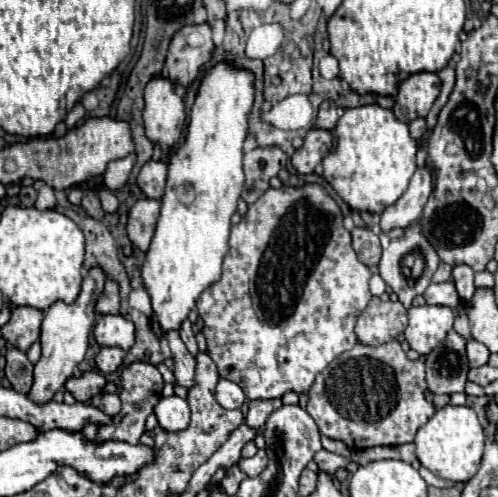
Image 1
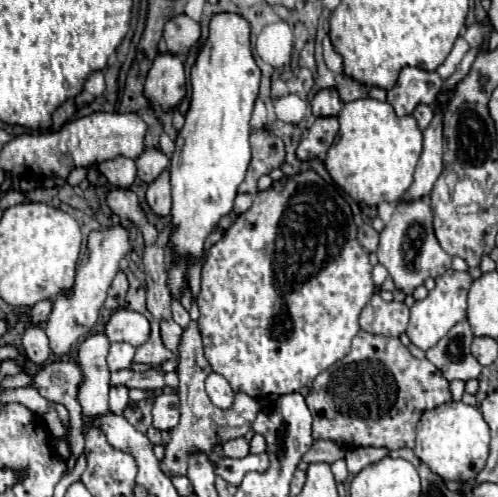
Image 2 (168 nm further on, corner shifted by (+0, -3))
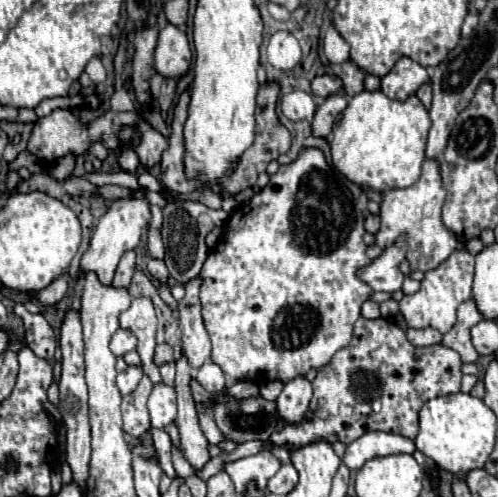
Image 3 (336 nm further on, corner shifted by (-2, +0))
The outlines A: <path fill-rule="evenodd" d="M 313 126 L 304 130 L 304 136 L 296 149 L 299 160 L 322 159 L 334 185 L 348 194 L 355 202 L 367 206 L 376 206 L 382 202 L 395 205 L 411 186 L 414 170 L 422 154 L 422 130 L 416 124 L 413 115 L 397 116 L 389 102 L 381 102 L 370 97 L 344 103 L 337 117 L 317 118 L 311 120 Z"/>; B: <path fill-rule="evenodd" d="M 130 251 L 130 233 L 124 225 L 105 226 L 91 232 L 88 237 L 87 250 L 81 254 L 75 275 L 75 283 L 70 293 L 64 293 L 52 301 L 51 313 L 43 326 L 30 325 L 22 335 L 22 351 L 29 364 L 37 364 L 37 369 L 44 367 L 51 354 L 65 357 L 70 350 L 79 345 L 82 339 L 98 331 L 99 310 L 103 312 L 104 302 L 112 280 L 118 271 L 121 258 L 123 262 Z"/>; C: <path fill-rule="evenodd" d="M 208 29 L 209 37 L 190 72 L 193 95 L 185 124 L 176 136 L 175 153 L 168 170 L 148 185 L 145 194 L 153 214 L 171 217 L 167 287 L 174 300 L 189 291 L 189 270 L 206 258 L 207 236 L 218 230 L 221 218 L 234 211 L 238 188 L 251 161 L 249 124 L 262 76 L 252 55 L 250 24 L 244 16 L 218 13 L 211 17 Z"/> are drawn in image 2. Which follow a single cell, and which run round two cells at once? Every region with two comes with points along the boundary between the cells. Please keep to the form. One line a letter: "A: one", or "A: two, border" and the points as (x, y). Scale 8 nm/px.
A: two, border (337, 117), (338, 131), (322, 159)
B: two, border (43, 326), (48, 340), (51, 353)
C: two, border (168, 170), (171, 196), (170, 213)

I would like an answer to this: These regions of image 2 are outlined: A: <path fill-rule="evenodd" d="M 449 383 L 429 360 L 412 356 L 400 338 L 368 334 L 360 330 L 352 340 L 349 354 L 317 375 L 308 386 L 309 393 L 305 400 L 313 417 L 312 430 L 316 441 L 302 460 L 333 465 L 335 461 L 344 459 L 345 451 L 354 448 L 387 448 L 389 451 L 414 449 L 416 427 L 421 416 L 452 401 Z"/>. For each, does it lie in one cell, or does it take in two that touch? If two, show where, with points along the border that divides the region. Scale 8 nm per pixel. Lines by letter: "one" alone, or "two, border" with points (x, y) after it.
A: two, border (316, 441), (319, 438), (331, 439), (345, 450)

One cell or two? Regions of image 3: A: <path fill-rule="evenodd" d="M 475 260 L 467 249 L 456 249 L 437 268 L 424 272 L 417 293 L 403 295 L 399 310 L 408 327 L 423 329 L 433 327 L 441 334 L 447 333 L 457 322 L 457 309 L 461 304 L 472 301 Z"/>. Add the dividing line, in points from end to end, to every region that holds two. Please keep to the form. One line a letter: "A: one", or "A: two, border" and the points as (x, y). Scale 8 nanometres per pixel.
A: one

